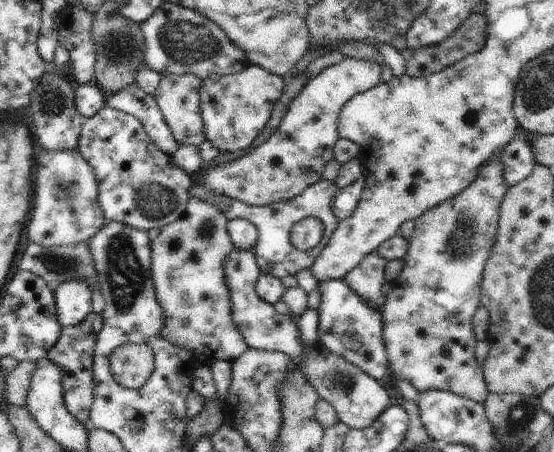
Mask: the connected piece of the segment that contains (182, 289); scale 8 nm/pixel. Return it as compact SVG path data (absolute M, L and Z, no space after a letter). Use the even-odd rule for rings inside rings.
M190 197L184 213L172 223L165 225L159 235L151 241L152 279L158 303L164 309L162 337L172 345L178 345L187 352L194 353L195 363L208 366L222 360L231 362L249 348L236 325L232 323L232 301L224 273L224 261L234 249L228 235L228 222L228 217L222 211L218 211L218 207L198 197Z

